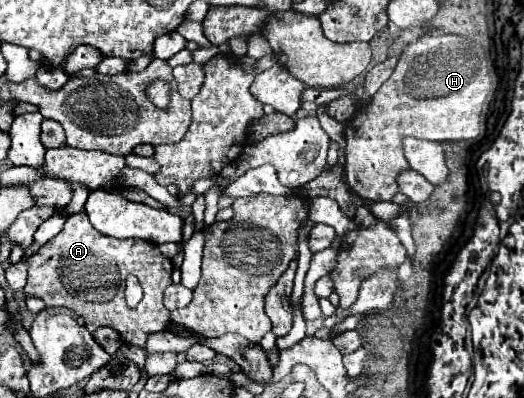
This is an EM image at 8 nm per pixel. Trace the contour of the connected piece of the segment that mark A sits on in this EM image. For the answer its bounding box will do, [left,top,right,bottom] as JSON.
[24,210,174,348]

